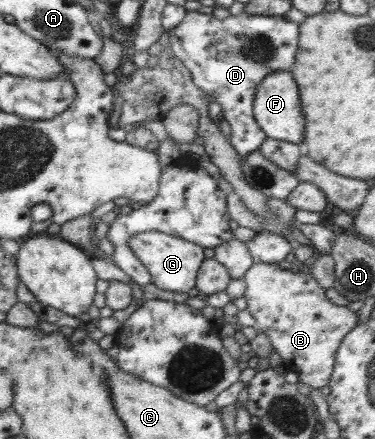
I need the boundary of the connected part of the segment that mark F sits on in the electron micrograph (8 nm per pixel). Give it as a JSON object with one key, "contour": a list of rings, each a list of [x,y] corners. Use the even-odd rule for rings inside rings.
{"contour":[[[275,71],[268,74],[256,90],[253,112],[254,119],[267,137],[287,141],[302,146],[306,121],[298,97],[298,84],[291,72]]]}

